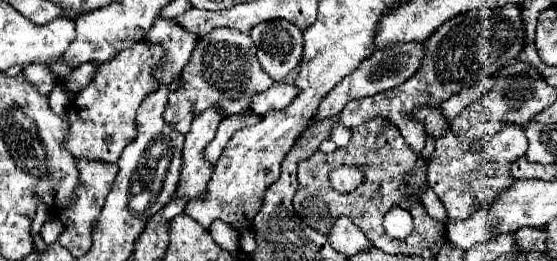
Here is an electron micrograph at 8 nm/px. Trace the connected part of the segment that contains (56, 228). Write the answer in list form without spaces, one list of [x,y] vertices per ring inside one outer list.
[[[48,219],[46,223],[44,223],[44,227],[42,227],[42,241],[44,243],[54,243],[56,239],[58,239],[58,235],[60,235],[60,231],[62,231],[62,223],[58,221],[58,219]]]

